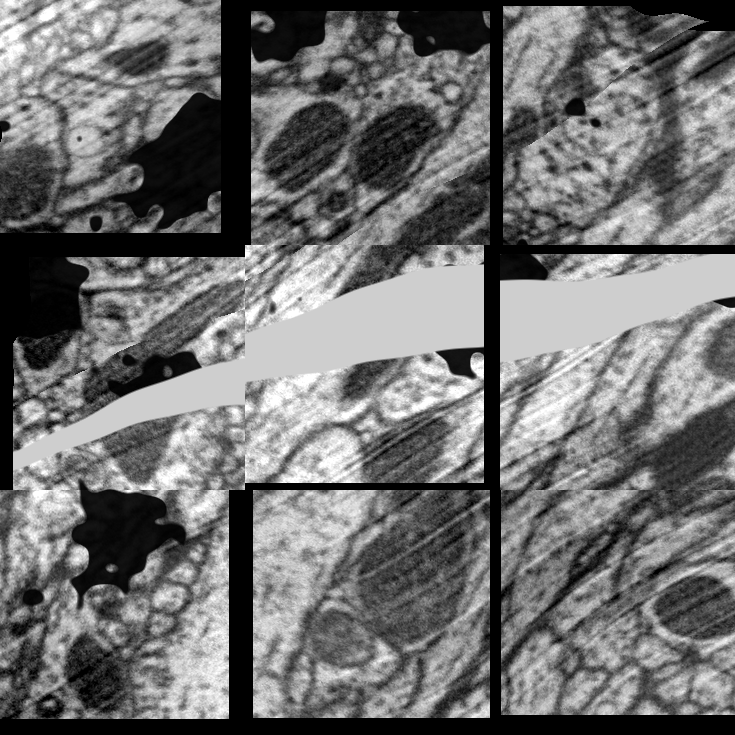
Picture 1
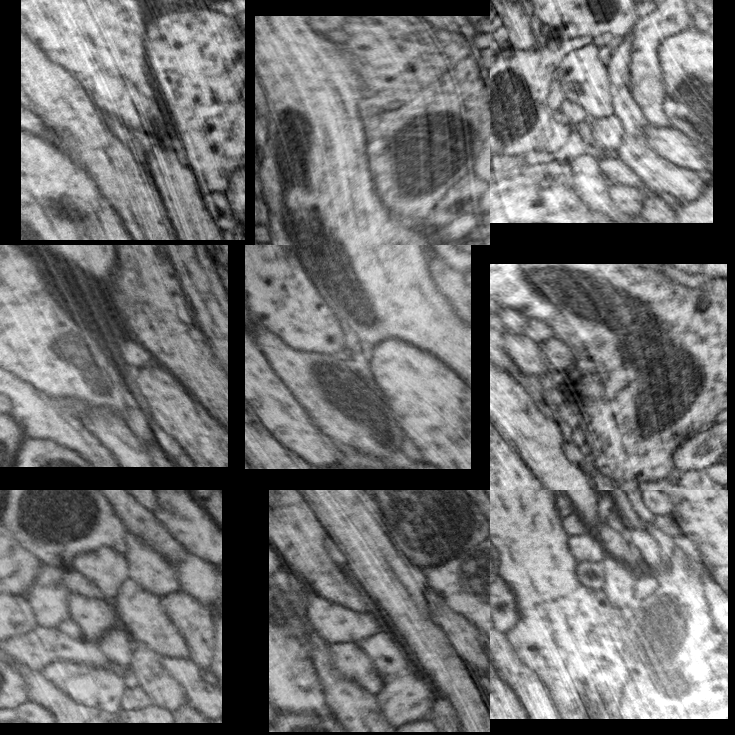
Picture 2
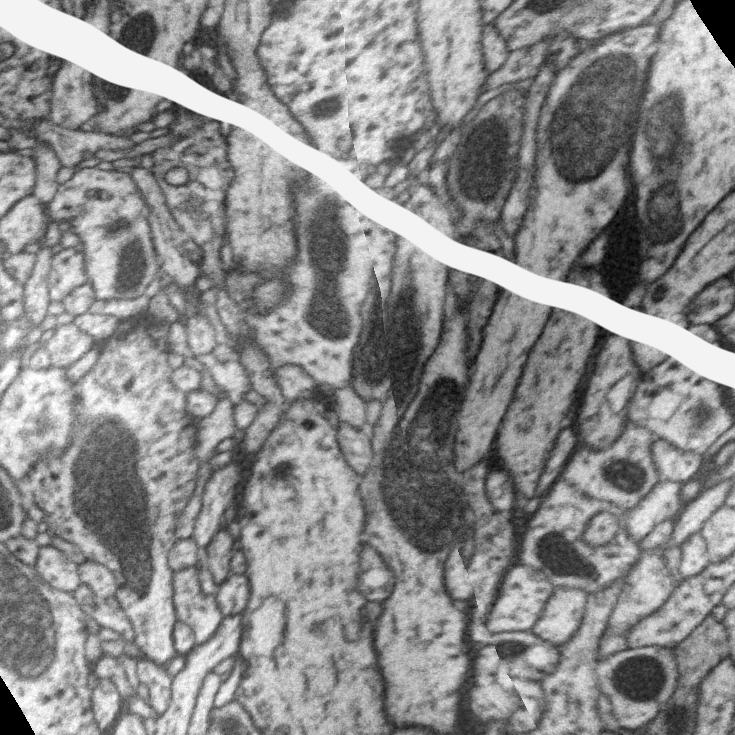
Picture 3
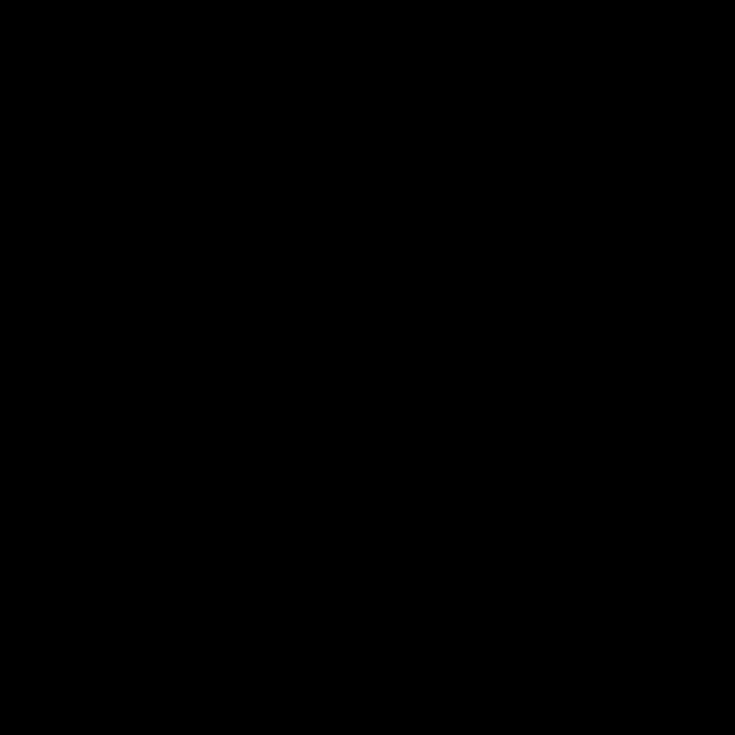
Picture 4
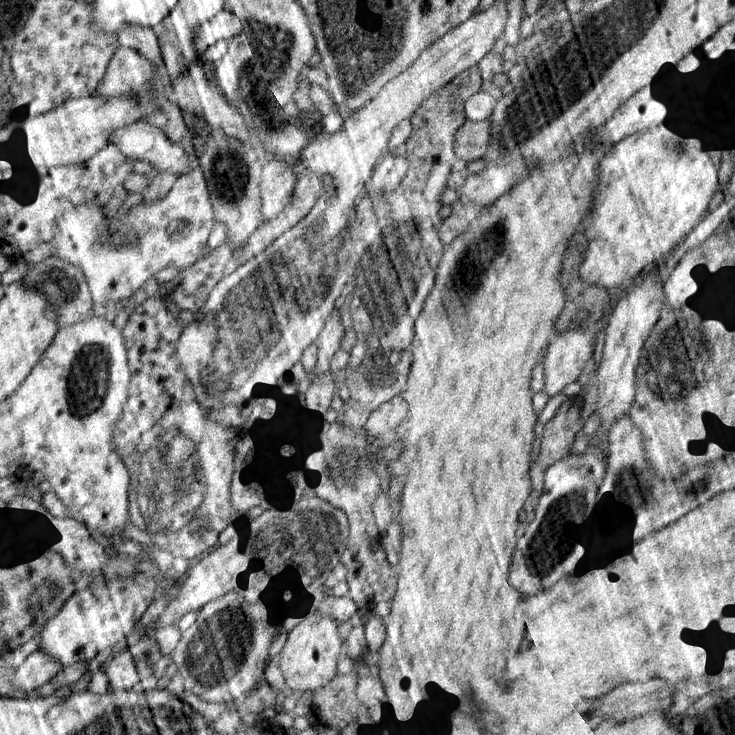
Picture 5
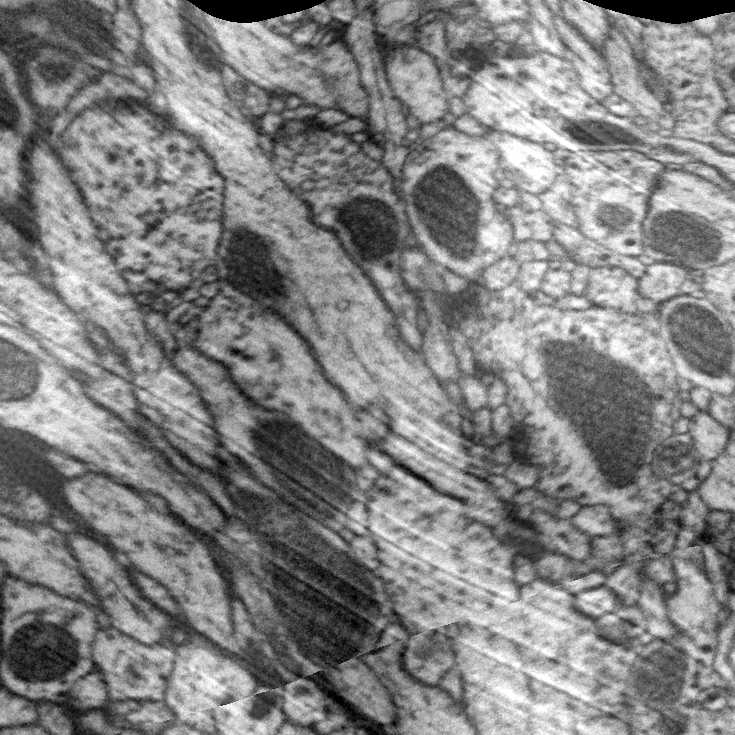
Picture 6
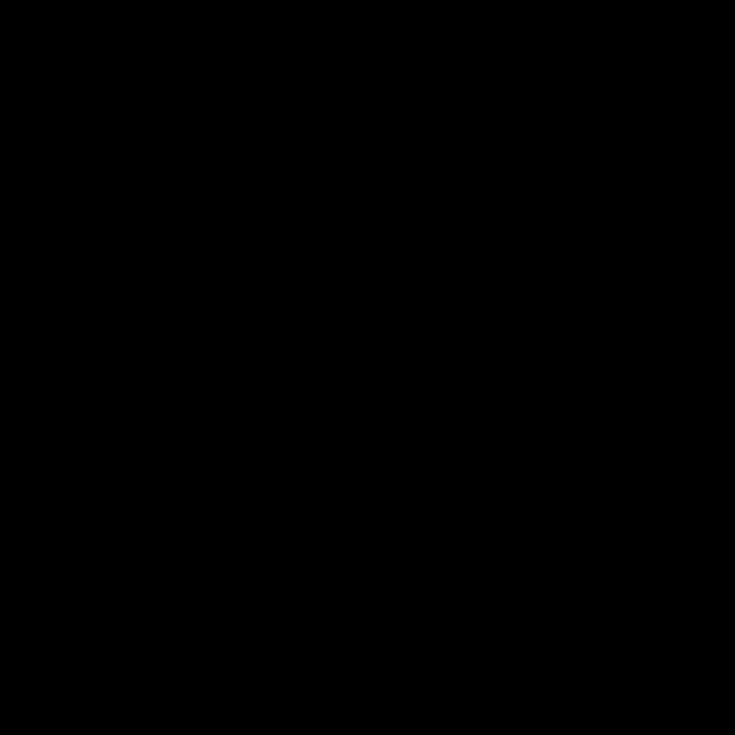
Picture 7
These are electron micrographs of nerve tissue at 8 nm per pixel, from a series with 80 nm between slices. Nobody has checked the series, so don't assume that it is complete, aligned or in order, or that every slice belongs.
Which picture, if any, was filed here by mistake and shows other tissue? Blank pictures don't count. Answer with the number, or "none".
5

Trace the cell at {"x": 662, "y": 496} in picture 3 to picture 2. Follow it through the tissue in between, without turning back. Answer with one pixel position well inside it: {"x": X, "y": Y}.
{"x": 196, "y": 625}

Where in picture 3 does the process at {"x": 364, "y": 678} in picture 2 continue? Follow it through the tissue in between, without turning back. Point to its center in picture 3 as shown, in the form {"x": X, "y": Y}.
{"x": 560, "y": 620}

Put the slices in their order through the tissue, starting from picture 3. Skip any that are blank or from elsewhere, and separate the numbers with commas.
3, 6, 1, 2

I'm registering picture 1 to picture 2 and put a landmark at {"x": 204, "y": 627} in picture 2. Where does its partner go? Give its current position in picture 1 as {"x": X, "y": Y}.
{"x": 565, "y": 706}

